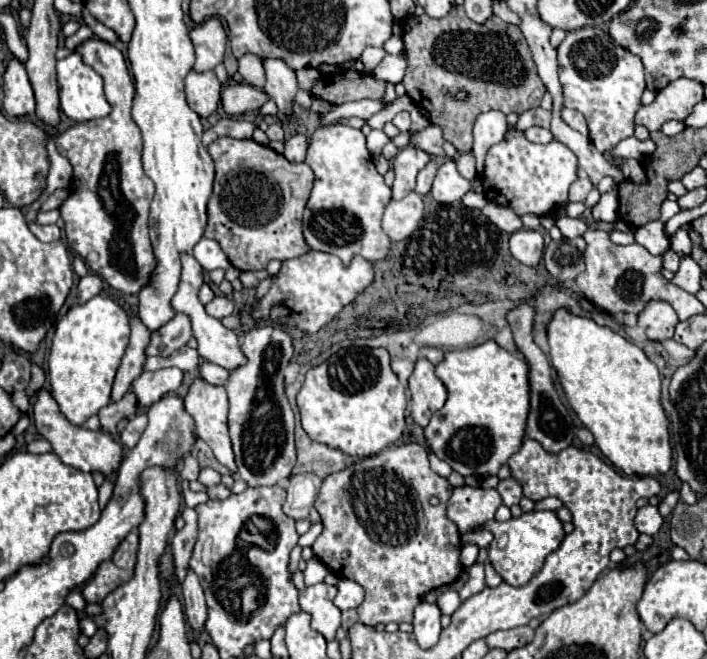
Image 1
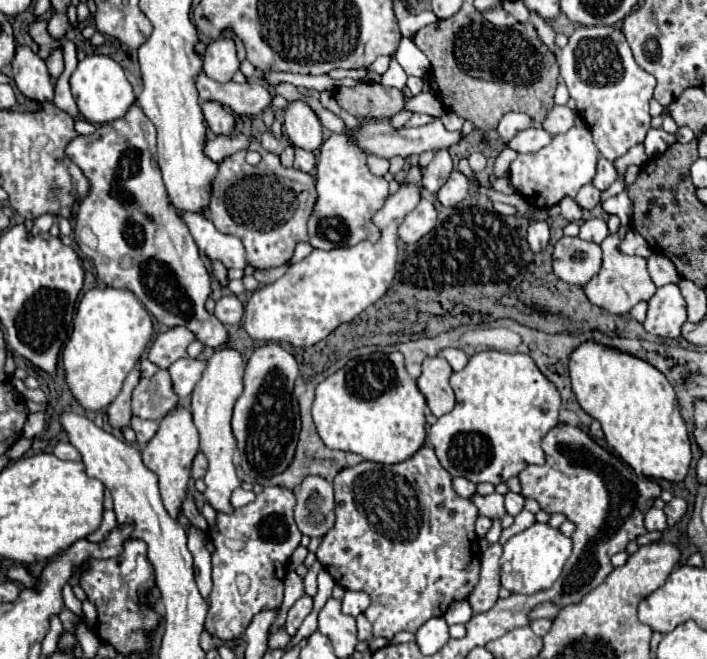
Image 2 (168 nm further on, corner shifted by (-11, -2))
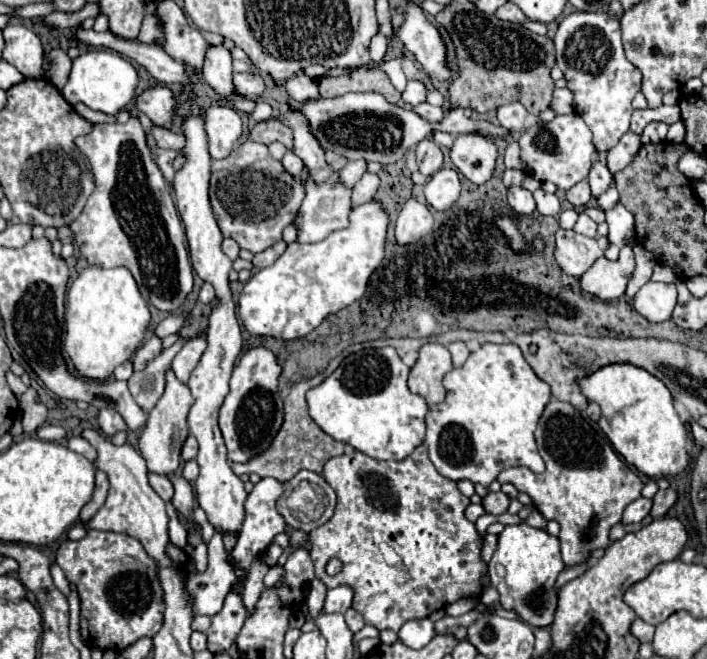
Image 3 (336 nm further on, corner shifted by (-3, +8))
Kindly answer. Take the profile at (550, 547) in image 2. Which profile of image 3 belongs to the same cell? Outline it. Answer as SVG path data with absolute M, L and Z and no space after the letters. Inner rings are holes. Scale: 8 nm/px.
M529 524L505 526L499 534L499 546L489 562L491 586L499 592L501 608L513 610L525 624L535 628L551 626L557 610L557 576L565 568L559 538Z

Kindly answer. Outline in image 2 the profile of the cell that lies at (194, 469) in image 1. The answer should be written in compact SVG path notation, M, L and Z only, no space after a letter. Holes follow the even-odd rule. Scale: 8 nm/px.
M199 452L193 460L193 470L191 470L191 476L197 480L197 478L203 478L207 472L207 458L203 452Z

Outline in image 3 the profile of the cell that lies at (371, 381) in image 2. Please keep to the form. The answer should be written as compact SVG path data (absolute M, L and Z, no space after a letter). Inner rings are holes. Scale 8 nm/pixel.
M367 348L347 356L341 366L319 386L307 392L309 416L315 424L327 432L331 438L351 444L355 450L377 458L377 460L405 460L425 438L425 416L427 416L427 402L411 394L407 388L409 368L401 362L395 348Z

